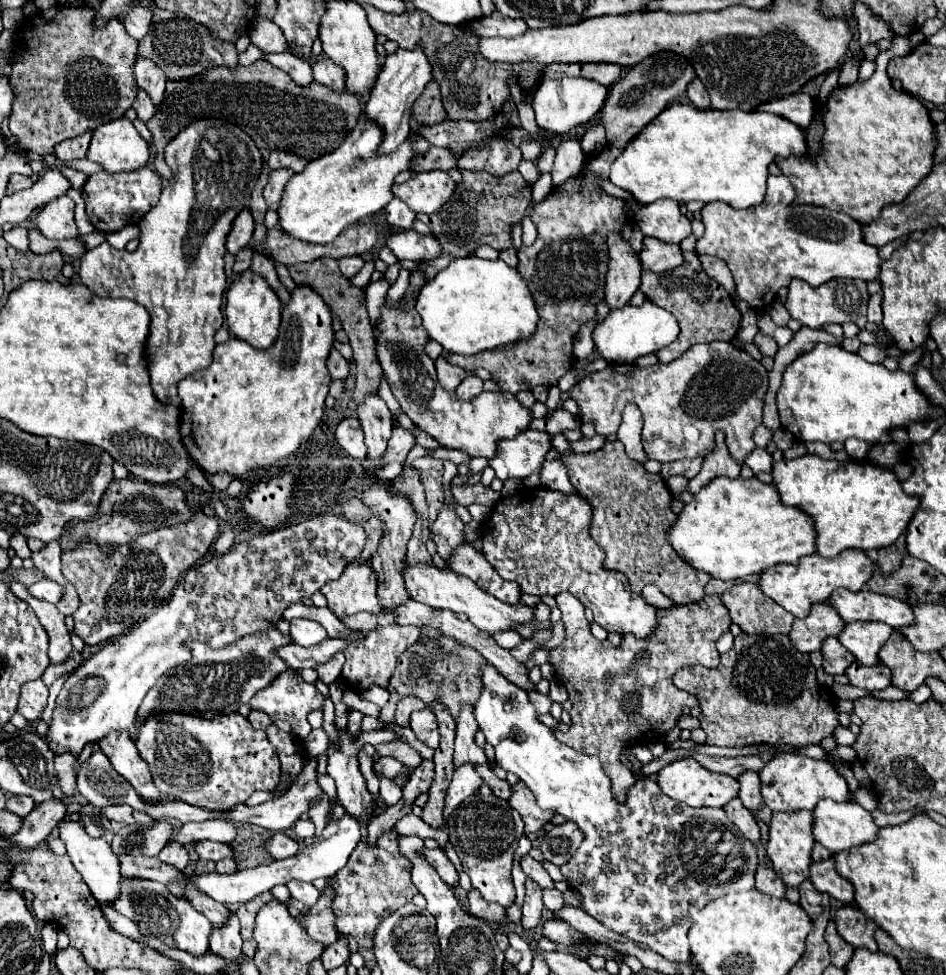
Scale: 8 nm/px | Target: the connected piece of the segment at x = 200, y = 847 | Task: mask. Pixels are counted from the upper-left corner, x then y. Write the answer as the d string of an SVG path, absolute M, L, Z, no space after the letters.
M210 840L198 842L198 844L196 844L196 852L198 852L198 856L200 856L202 860L206 860L206 856L208 856L208 860L218 862L218 860L222 860L222 858L230 856L232 860L236 860L236 862L238 862L236 852L234 852L228 844L222 844L222 842L210 842Z

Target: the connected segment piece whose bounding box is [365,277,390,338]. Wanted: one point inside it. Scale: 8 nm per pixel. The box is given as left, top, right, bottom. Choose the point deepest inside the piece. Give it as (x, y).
(376, 292)

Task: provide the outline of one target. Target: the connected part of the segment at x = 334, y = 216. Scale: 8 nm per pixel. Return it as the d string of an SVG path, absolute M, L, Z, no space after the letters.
M362 118L338 150L308 162L304 172L294 174L292 180L286 184L280 206L276 210L280 230L302 242L328 244L344 228L384 208L394 198L390 188L394 184L396 174L408 170L410 160L416 154L412 152L408 138L396 152L378 156L376 148L380 142L382 128Z

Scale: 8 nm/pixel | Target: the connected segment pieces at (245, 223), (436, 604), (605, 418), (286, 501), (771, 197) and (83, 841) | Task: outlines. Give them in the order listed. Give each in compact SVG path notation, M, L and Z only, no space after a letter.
M244 208L232 222L230 234L226 236L226 250L230 254L236 254L238 250L242 250L252 240L252 232L254 232L254 218L250 210Z
M416 564L416 566L408 566L404 570L404 584L406 584L406 592L412 600L428 604L432 608L446 608L452 610L454 614L466 614L468 620L488 632L502 632L502 630L512 630L514 622L532 622L532 608L530 606L510 606L504 604L500 600L496 600L492 594L480 590L468 576L460 576L450 568L436 568L434 564Z
M710 342L688 348L668 364L658 362L646 368L610 364L602 372L584 376L570 390L570 398L578 404L578 418L592 422L602 436L616 434L624 406L628 402L636 404L644 418L642 446L648 460L664 464L684 458L706 458L714 448L714 434L722 430L730 454L744 464L744 458L754 448L752 434L762 424L766 390L768 372L758 360L730 342Z
M282 474L268 482L254 484L244 500L246 514L264 528L280 526L290 514L290 496L292 496L294 478L290 474Z
M782 174L768 176L768 190L764 202L746 210L734 210L722 202L710 202L702 208L702 222L706 226L706 232L696 242L696 254L710 254L728 264L736 284L732 298L748 302L752 310L764 310L772 302L776 292L782 286L788 286L794 278L800 278L814 288L832 278L862 278L866 282L876 280L880 274L878 248L870 248L862 240L860 222L838 210L794 204L794 198L788 198L788 192L782 192L782 182L790 180Z
M60 822L60 838L66 844L66 850L68 850L68 856L70 856L72 864L82 874L82 880L86 882L86 886L90 888L90 892L98 900L98 904L116 902L118 896L120 896L122 876L120 876L120 862L112 854L110 844L104 838L98 838L98 840L90 838L84 832L82 824L78 824L78 822Z

